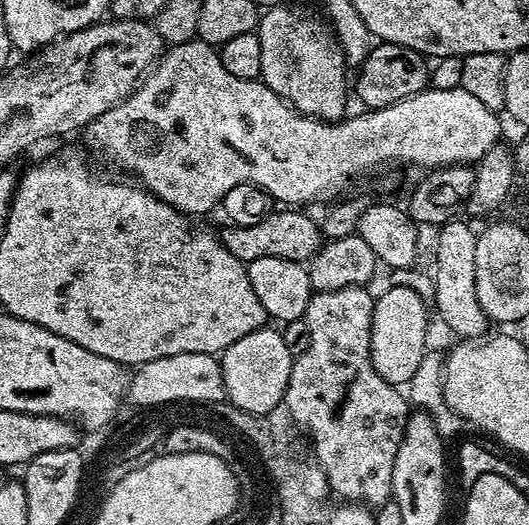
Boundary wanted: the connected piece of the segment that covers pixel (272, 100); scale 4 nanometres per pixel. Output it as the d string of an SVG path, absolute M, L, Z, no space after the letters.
M194 39L187 43L168 46L162 52L160 61L149 70L147 76L134 89L131 96L125 101L120 101L115 107L111 107L111 111L103 111L103 115L99 115L97 121L85 126L83 136L85 136L86 143L103 160L110 161L117 169L126 169L127 172L134 173L134 175L129 175L136 178L142 189L147 190L148 193L154 193L159 200L175 207L180 213L198 215L197 213L209 213L212 209L216 210L221 204L223 195L227 195L227 191L231 191L231 187L239 187L239 183L251 183L261 189L266 189L273 197L274 202L280 203L282 206L305 207L308 201L317 201L324 193L333 193L336 189L343 188L352 177L361 177L364 173L370 172L369 174L372 174L374 171L393 167L389 165L395 164L396 161L401 165L418 165L421 171L439 169L447 165L477 163L480 162L483 155L487 155L487 151L491 151L493 145L502 140L501 121L497 117L500 116L494 110L483 107L483 103L479 99L475 99L475 95L471 95L471 91L463 88L437 90L426 87L421 93L411 95L399 103L391 103L391 107L361 111L358 117L349 115L340 121L318 121L316 117L305 117L298 109L291 108L283 98L275 95L275 91L271 91L271 87L267 87L264 81L260 79L256 81L239 79L235 75L230 75L227 72L227 67L223 67L220 52L214 46L208 45L207 42Z

